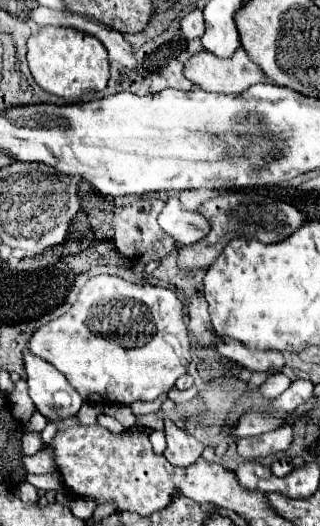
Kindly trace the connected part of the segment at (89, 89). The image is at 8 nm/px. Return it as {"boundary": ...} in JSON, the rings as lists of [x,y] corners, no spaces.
{"boundary":[[[41,27],[37,35],[31,35],[27,39],[27,61],[35,83],[43,91],[63,99],[79,99],[83,93],[99,93],[107,87],[109,81],[109,59],[105,47],[95,37],[69,27]]]}

